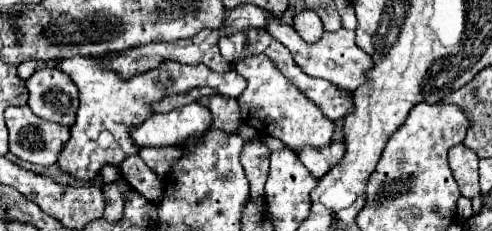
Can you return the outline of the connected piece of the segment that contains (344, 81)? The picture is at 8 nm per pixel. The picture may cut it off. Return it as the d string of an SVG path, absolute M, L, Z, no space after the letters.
M276 20L276 24L272 24L272 28L266 28L276 40L280 40L294 56L294 62L308 74L308 76L314 76L314 78L324 78L328 82L332 82L334 86L338 86L340 90L352 94L354 90L358 90L364 82L366 82L366 72L374 66L374 60L372 56L368 56L356 42L354 42L354 30L338 30L338 32L324 32L324 36L314 42L314 44L308 44L304 42L298 32Z

